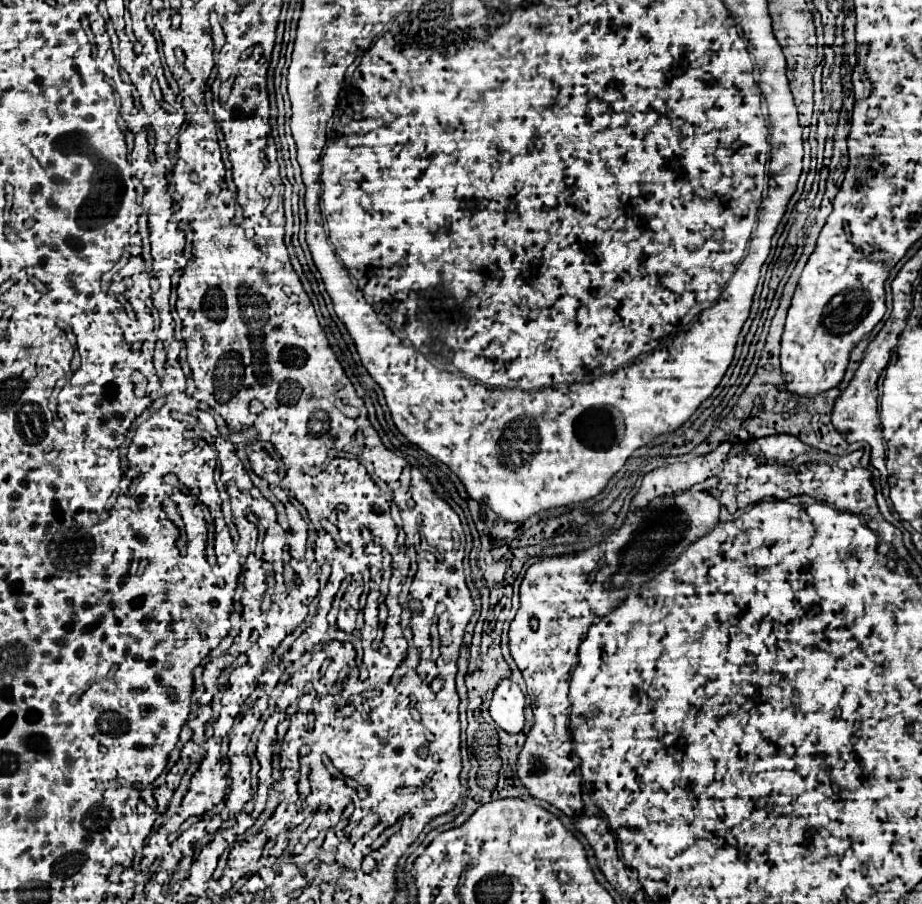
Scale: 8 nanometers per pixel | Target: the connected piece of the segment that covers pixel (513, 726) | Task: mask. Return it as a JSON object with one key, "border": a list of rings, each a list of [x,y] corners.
{"border":[[[501,679],[493,691],[489,707],[493,721],[507,733],[519,733],[525,723],[523,709],[525,709],[525,695],[521,693],[519,685],[513,683],[511,679]]]}

